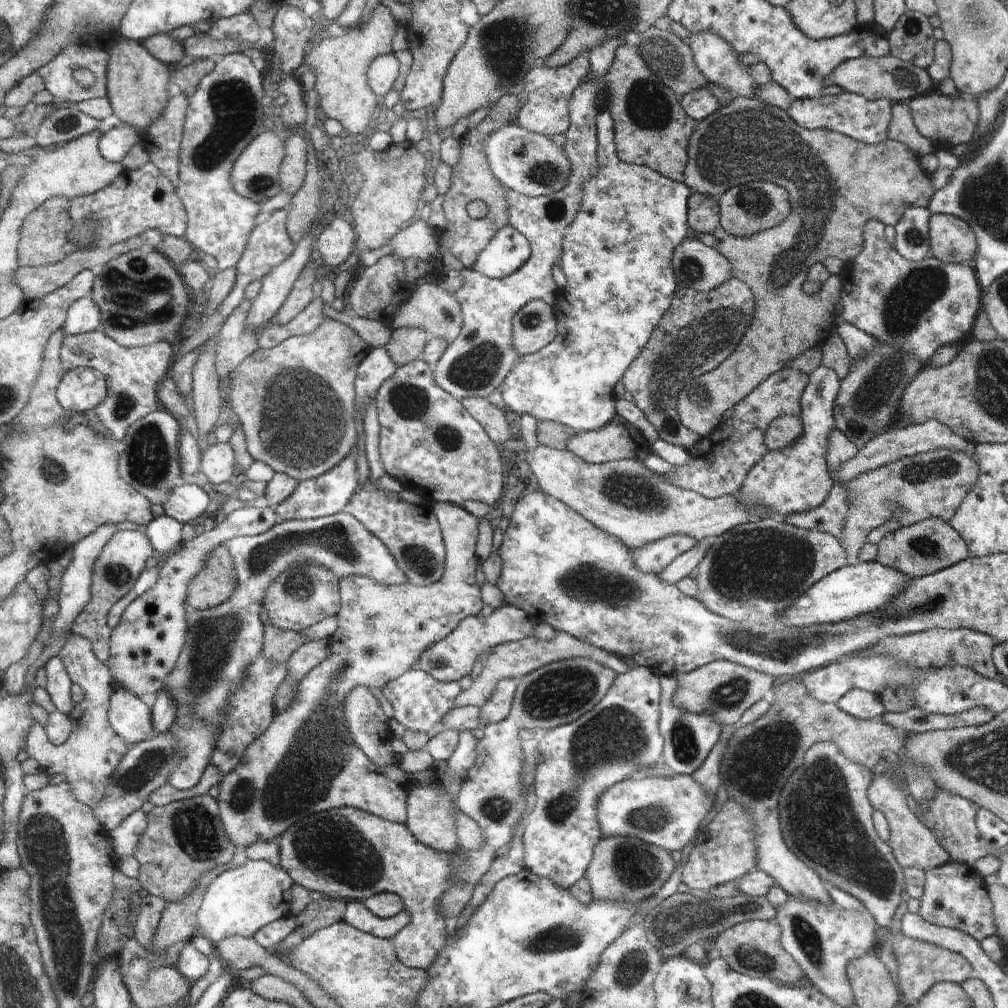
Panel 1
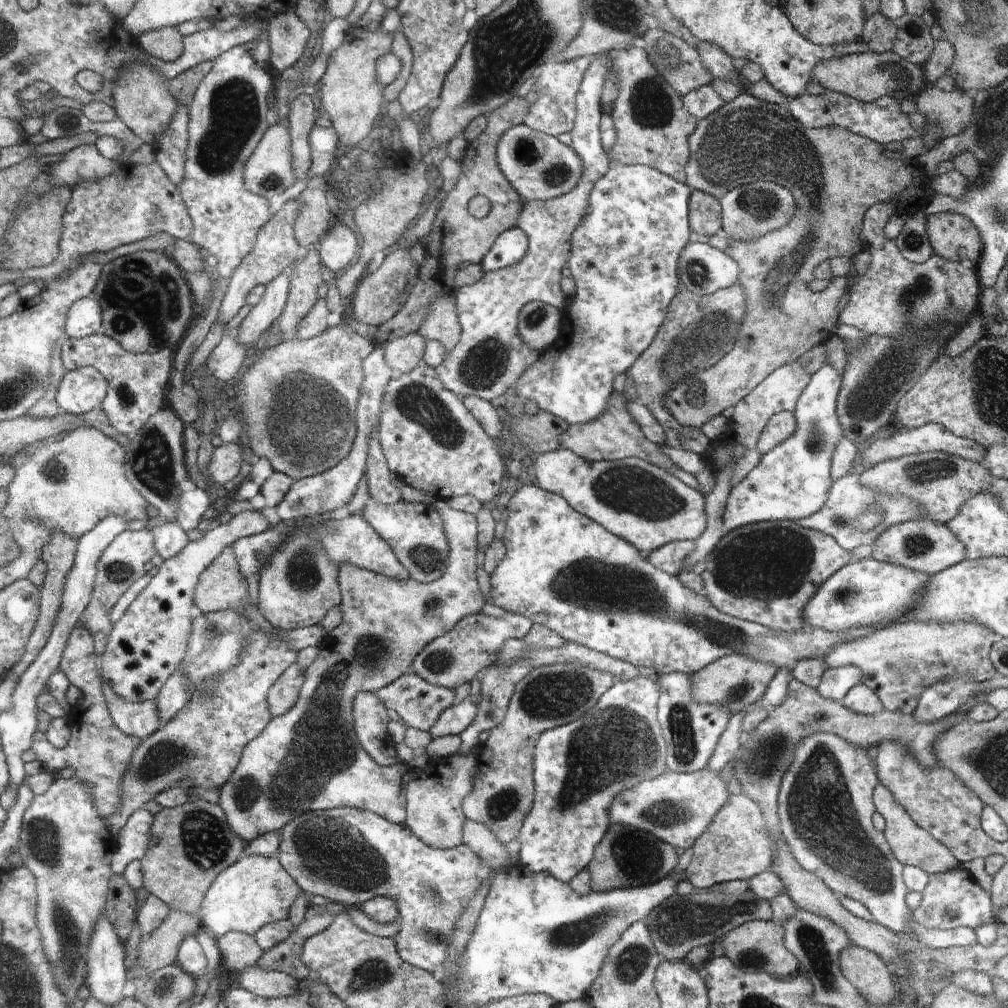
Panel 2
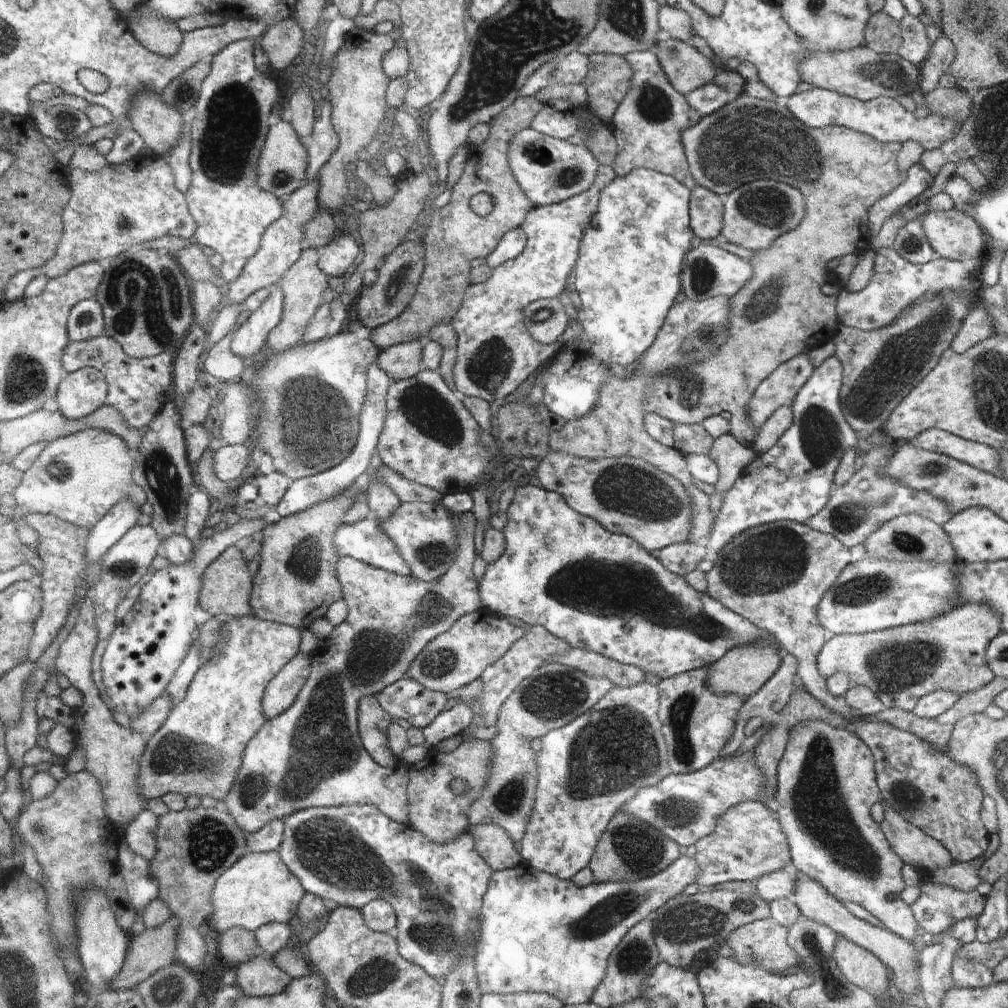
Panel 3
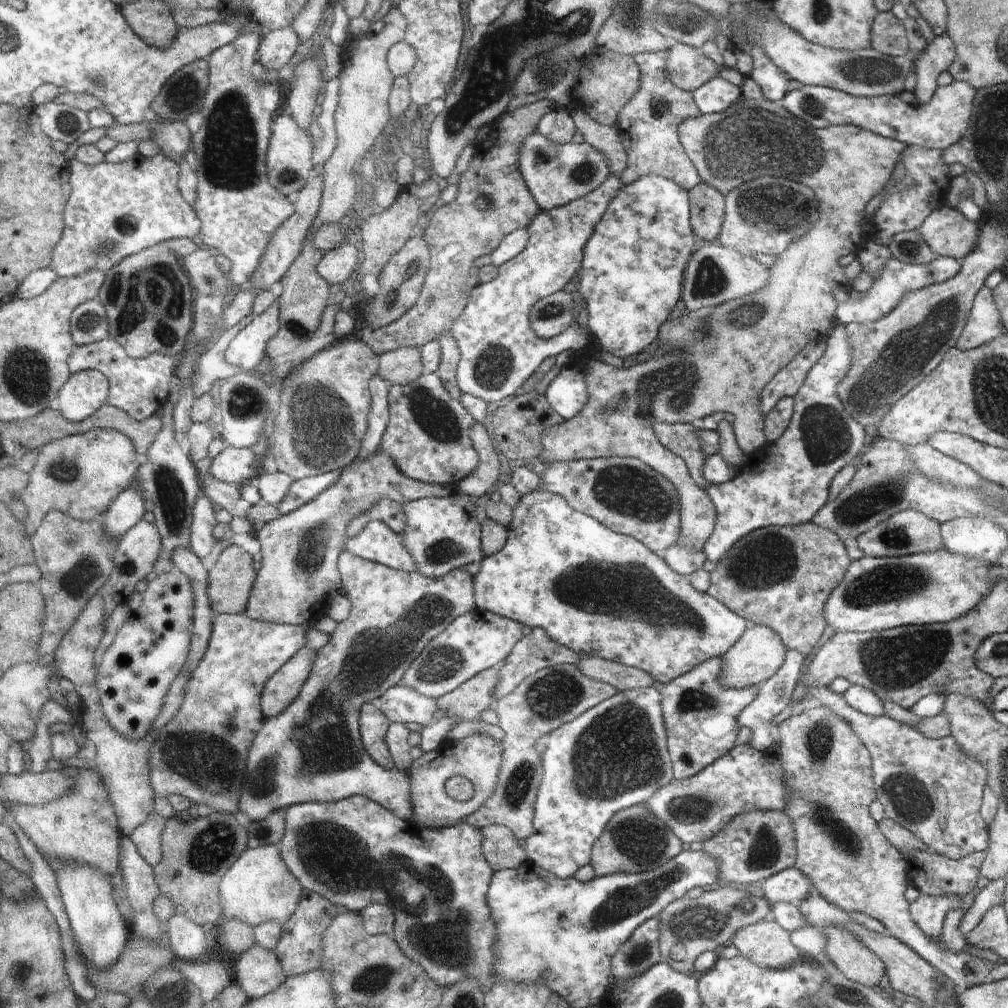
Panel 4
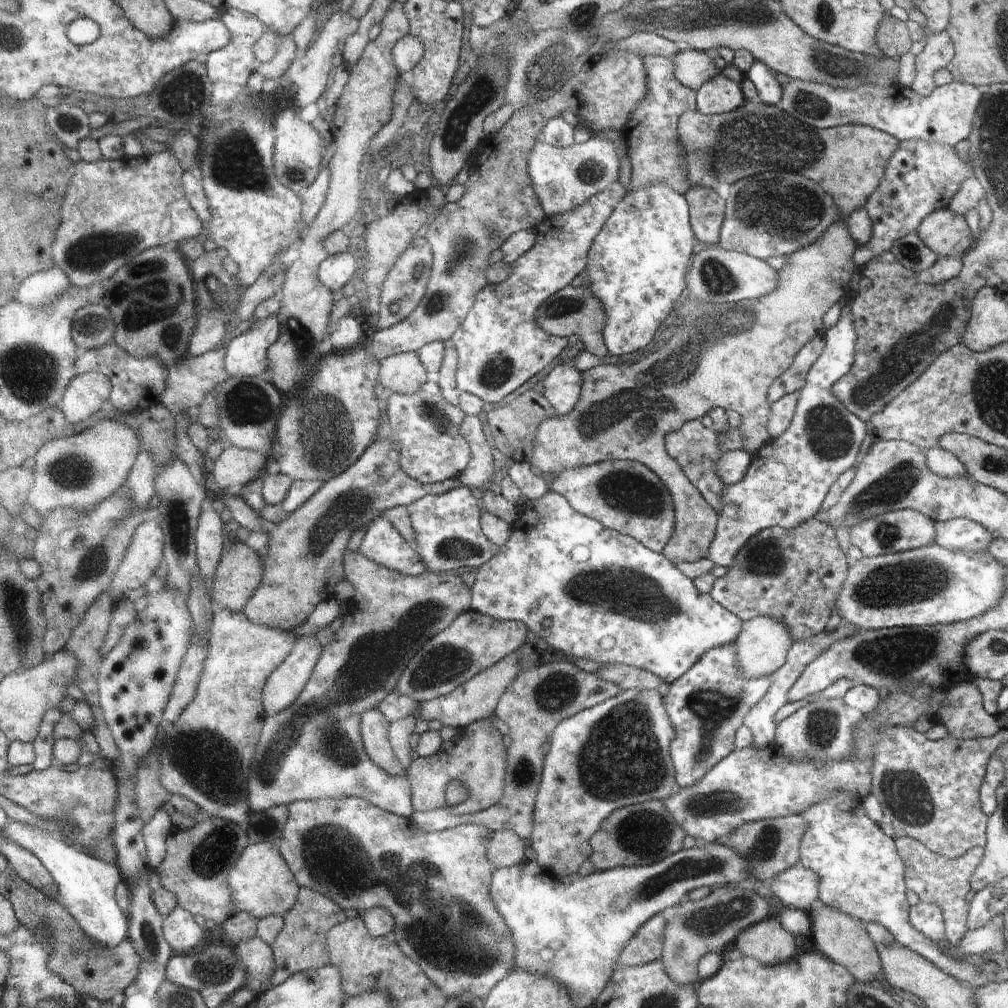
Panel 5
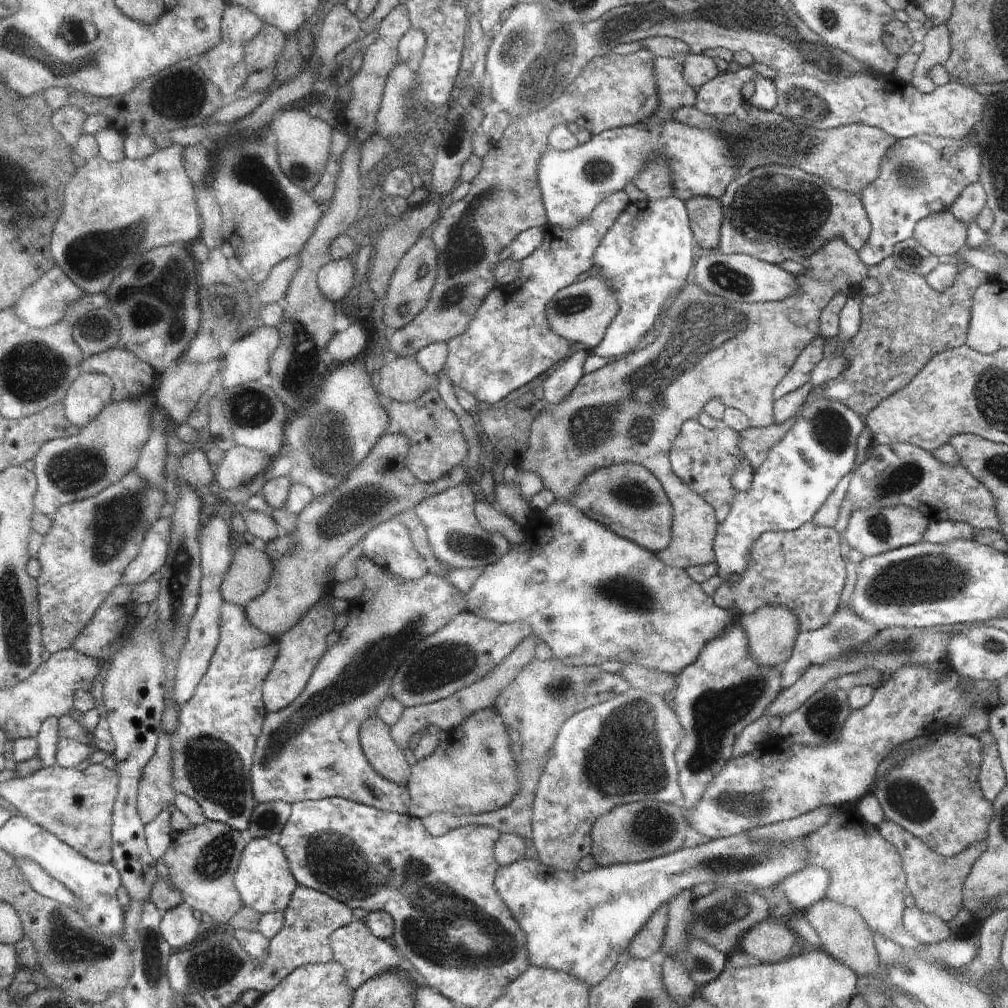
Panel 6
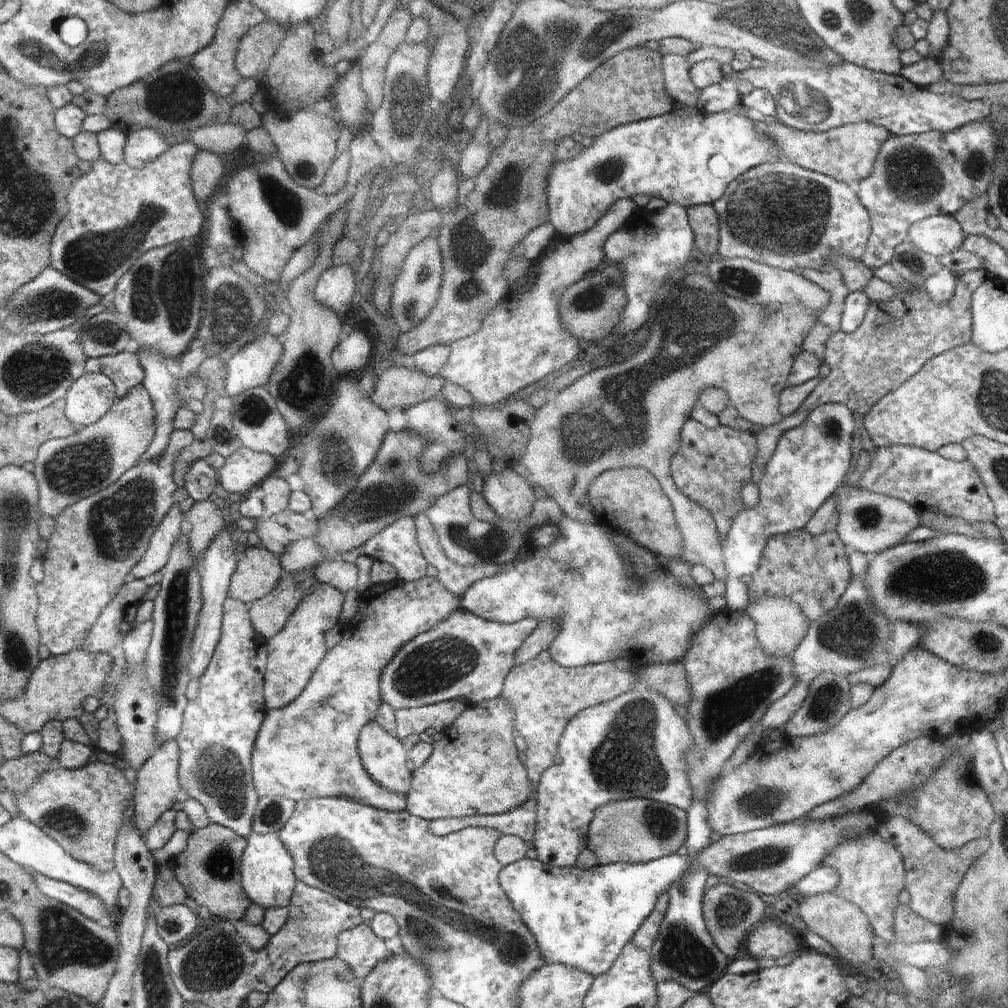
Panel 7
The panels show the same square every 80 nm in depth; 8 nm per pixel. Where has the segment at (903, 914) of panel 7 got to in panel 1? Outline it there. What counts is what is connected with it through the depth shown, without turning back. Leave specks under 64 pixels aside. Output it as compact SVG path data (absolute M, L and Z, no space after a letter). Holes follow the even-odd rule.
M948 861L924 871L925 887L917 912L926 922L939 927L958 929L971 934L978 942L997 932L993 904L983 876L972 866Z

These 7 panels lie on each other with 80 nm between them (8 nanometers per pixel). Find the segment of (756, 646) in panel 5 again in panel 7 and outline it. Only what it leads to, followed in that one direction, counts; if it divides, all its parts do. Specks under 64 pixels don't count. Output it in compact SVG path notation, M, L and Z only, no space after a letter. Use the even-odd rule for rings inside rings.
M770 594L754 598L754 602L750 602L745 613L754 622L754 638L758 646L762 648L764 654L774 656L774 658L790 659L796 646L806 636L810 624L796 602L792 602L790 598L780 598L780 596L770 596Z

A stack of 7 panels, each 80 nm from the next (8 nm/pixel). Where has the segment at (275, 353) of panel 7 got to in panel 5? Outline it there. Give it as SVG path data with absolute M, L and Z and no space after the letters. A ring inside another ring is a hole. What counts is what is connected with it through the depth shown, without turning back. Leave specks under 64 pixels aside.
M277 315L254 322L225 346L225 367L227 376L258 377L270 365L268 350L280 336L280 323Z

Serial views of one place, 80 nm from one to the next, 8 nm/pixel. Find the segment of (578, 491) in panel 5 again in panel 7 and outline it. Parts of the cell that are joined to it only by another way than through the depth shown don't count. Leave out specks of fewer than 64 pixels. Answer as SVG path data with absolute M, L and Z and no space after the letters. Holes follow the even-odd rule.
M640 467L616 468L602 472L594 482L590 482L588 502L596 523L607 529L612 535L624 534L630 542L659 556L672 558L668 562L667 570L674 574L684 586L688 586L694 594L700 594L699 588L690 578L690 564L678 560L678 554L684 548L682 532L676 526L676 520L670 500L662 491L658 480L645 469Z

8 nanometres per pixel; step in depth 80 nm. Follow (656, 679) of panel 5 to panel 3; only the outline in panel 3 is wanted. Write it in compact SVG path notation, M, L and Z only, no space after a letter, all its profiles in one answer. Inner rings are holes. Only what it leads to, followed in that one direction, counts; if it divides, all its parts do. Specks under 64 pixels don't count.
M585 648L571 649L567 655L554 657L551 662L562 663L594 678L608 679L612 686L626 688L646 682L645 672L641 668L622 664Z

